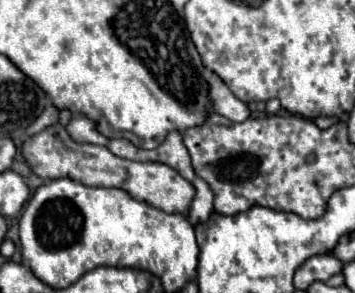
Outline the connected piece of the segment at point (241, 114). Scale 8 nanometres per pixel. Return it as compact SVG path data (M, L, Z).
M212 76L210 78L210 90L208 90L208 98L212 102L212 110L234 120L234 122L242 122L250 116L250 110L246 106L246 102L238 100L230 90L228 86L220 80L220 76Z

